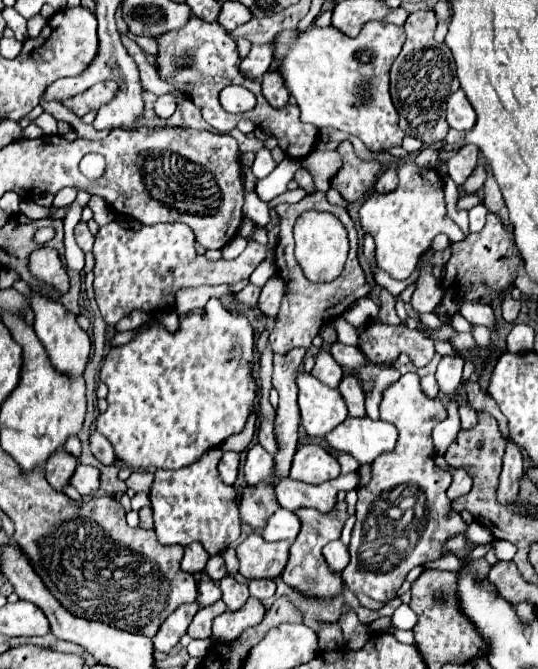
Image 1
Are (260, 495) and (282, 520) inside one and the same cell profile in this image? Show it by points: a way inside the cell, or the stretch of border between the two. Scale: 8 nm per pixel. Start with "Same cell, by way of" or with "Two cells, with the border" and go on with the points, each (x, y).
Two cells, with the border (262, 533), (263, 528), (267, 525), (268, 519), (271, 518), (271, 516), (275, 514), (275, 512), (277, 512), (277, 510), (279, 510), (280, 507)

